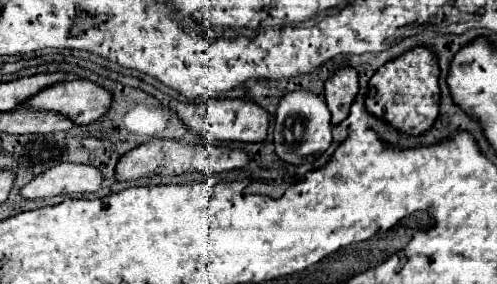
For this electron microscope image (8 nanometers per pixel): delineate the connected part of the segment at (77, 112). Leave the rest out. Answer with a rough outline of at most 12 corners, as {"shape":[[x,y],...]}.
{"shape":[[89,79],[47,87],[25,105],[77,125],[103,117],[113,93]]}

